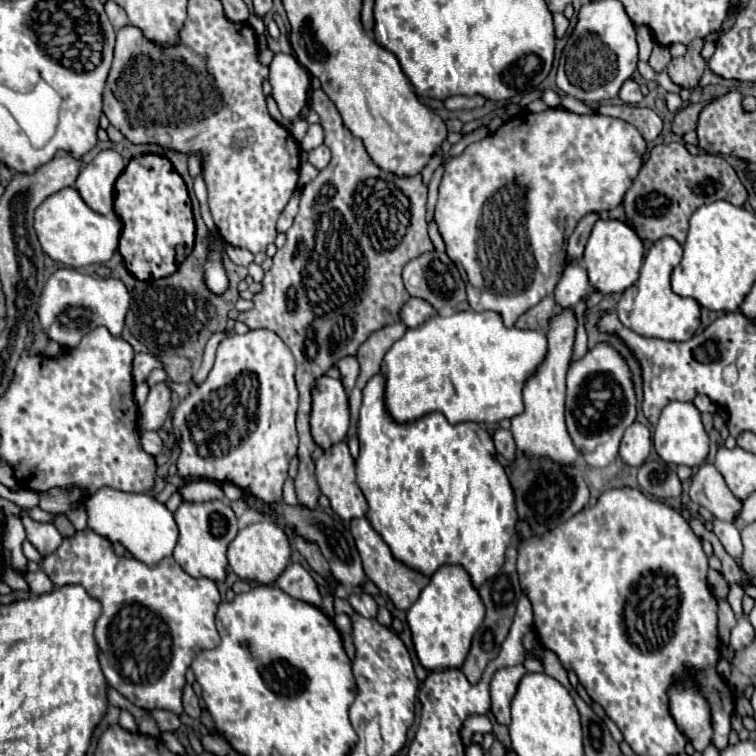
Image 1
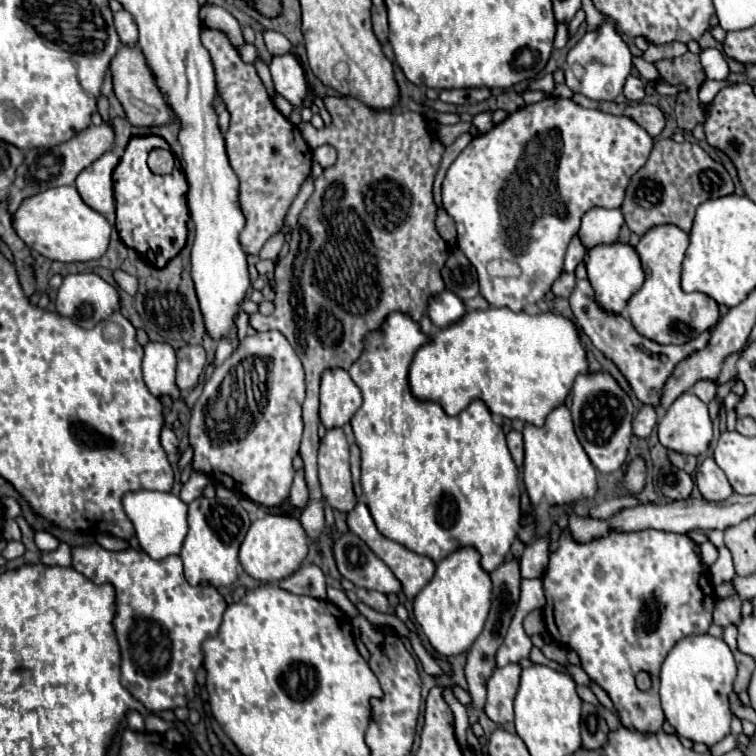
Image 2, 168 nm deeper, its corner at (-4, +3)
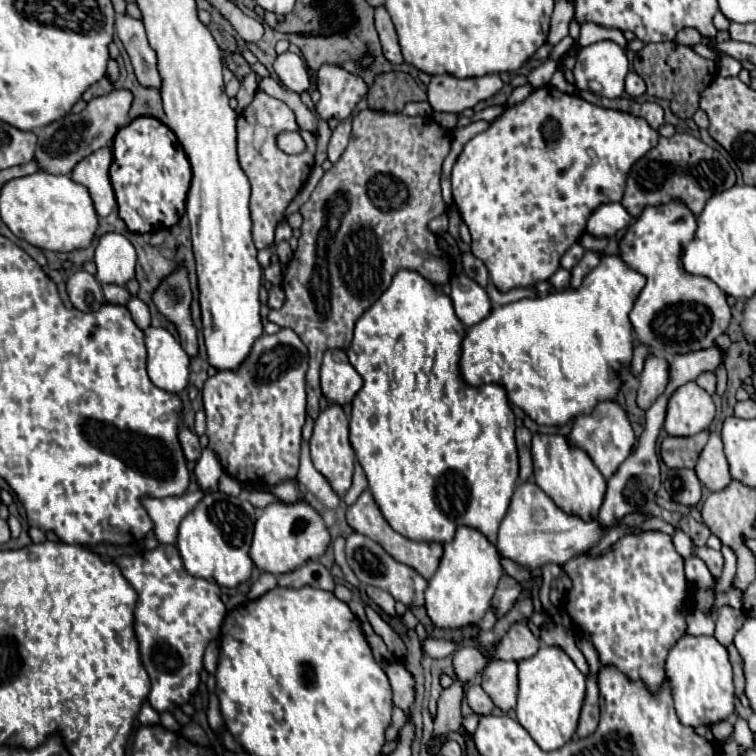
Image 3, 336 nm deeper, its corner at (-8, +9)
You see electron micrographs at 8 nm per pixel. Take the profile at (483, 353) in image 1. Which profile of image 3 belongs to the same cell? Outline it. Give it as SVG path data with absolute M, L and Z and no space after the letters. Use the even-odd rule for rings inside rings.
M602 255L598 267L594 267L588 277L582 281L580 289L566 289L566 291L556 291L556 293L550 293L546 297L538 297L538 299L522 299L522 301L516 301L516 303L508 303L508 305L502 305L502 307L494 307L490 311L490 315L486 319L482 319L480 323L472 325L466 329L466 335L464 335L464 341L462 341L462 355L460 355L460 375L464 379L466 385L470 387L478 387L478 385L486 385L486 383L498 383L506 389L506 395L508 395L508 401L516 407L520 407L532 421L536 421L538 425L564 425L568 423L570 419L574 419L578 413L590 413L596 405L596 401L602 401L602 399L616 399L616 393L618 393L618 387L620 387L620 379L618 379L618 369L624 369L624 365L632 359L632 325L630 325L630 319L628 319L628 313L640 293L640 289L644 287L644 281L646 277L634 269L630 269L624 259L620 255Z

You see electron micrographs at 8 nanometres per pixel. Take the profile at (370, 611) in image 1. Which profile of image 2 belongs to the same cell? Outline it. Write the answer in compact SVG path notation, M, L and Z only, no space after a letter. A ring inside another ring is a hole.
M358 589L358 597L360 601L364 601L368 607L380 611L380 613L386 613L388 611L388 599L384 593L378 593L378 591L368 591L368 589Z

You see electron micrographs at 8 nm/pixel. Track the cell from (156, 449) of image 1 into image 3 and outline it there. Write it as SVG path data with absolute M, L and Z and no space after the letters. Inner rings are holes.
M180 427L180 431L178 431L178 441L180 441L180 445L182 445L182 451L184 451L186 459L196 461L196 459L200 457L200 443L198 443L198 437L196 437L192 431L188 431L186 427Z

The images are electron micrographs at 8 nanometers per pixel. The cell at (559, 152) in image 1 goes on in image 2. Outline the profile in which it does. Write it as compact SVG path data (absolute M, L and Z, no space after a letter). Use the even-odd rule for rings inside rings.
M554 95L542 99L542 101L534 103L534 105L524 105L522 109L510 113L502 123L494 125L488 133L474 137L466 145L466 149L456 157L456 161L450 165L450 169L446 173L446 179L442 183L442 201L444 201L446 213L456 221L456 227L458 227L458 247L462 249L462 253L470 259L470 263L478 271L480 295L492 307L508 307L512 311L522 311L528 305L534 305L540 299L544 299L544 295L550 291L552 283L562 273L562 261L564 261L566 249L568 249L568 243L578 233L582 215L588 209L592 209L592 207L606 207L606 209L620 207L622 201L624 201L624 191L626 191L632 175L646 163L646 159L648 159L650 151L652 151L652 145L654 145L654 139L638 123L632 123L632 119L608 115L608 113L602 113L602 111L596 111L596 109L584 109L578 103L574 103L572 99L562 99L562 97L554 97ZM490 263L500 265L506 273L514 273L514 275L494 275L494 273L488 271Z

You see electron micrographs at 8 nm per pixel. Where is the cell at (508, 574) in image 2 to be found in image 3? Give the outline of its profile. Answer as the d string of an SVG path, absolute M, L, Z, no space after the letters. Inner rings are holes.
M470 685L470 687L468 687L466 701L468 701L468 705L472 707L472 711L478 713L478 715L490 715L492 709L494 709L492 699L488 697L488 693L486 693L480 685Z

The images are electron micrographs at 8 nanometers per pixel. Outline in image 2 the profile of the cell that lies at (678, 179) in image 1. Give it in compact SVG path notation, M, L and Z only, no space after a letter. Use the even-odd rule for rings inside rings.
M658 139L646 165L630 179L622 213L632 233L644 235L654 225L674 223L682 231L692 229L694 211L700 203L734 193L734 181L722 163L714 161L696 143L676 143L672 139Z

